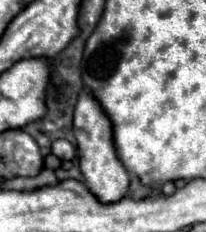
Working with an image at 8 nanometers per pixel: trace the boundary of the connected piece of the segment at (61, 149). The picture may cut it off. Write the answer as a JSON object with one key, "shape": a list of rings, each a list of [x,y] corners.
{"shape":[[[56,139],[54,143],[52,143],[52,153],[56,155],[56,157],[60,157],[62,161],[64,159],[74,159],[74,155],[76,155],[76,149],[74,149],[74,145],[70,143],[70,141],[66,141],[66,139]]]}

